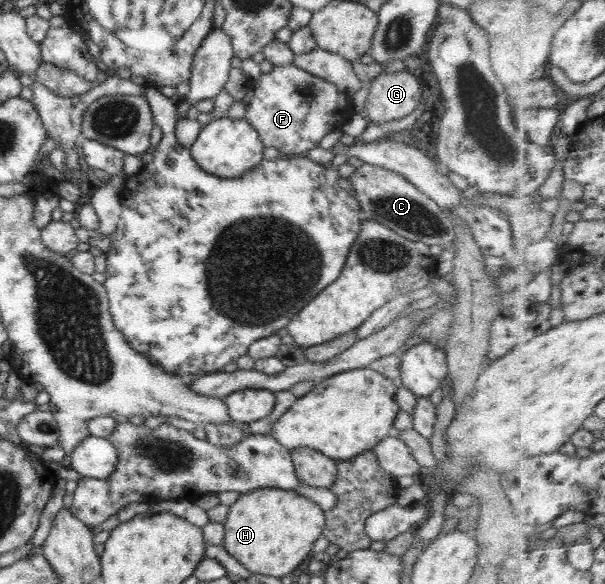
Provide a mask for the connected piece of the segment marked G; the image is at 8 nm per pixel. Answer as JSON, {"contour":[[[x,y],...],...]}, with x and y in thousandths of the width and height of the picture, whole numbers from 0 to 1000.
{"contour":[[[674,120],[631,123],[610,147],[600,195],[610,212],[635,212],[676,197],[699,171],[691,135]]]}

